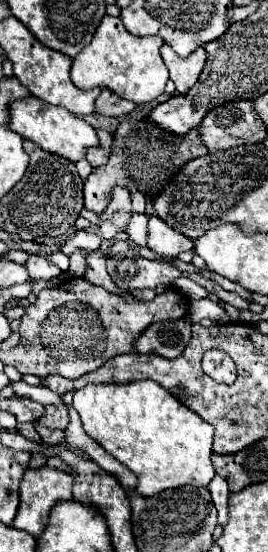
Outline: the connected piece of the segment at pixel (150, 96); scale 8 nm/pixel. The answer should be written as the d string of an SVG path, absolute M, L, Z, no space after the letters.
M103 16L93 40L73 58L71 80L77 88L111 88L117 96L133 100L135 104L145 104L163 94L169 80L167 66L161 60L159 48L163 40L159 36L133 36L125 30L121 18Z

